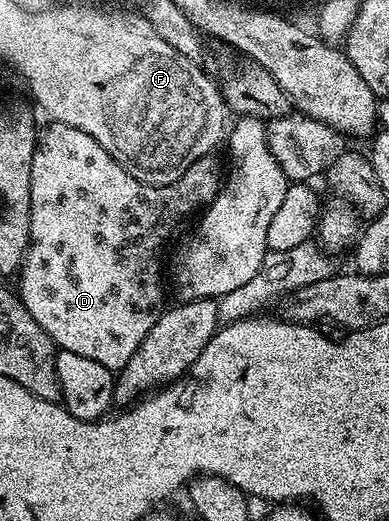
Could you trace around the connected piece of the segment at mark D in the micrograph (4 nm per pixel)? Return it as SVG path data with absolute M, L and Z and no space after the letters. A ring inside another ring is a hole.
M55 122L49 123L47 126L49 128L45 132L43 130L39 133L34 158L30 166L30 202L26 217L26 225L28 224L26 232L30 237L30 243L26 259L20 265L18 273L18 279L20 279L18 295L20 301L26 306L30 318L34 318L34 322L38 322L38 326L42 326L42 330L46 330L46 334L52 339L52 343L56 345L57 349L70 354L82 354L82 358L90 358L93 362L102 362L102 366L106 366L116 374L126 366L126 362L130 362L130 358L134 358L138 346L142 346L146 334L150 334L150 326L154 326L154 322L158 322L160 313L165 311L164 268L160 265L160 259L164 256L164 247L167 246L172 231L191 212L197 211L196 213L199 213L201 209L211 204L212 199L220 193L222 187L220 164L216 161L215 155L204 156L200 160L194 161L190 170L186 170L186 174L182 174L182 178L178 178L178 182L167 184L164 188L155 188L152 184L143 184L135 180L114 157L106 150L102 150L102 146L98 146L98 142L94 142L94 138L90 138L90 134L86 134L74 126Z

